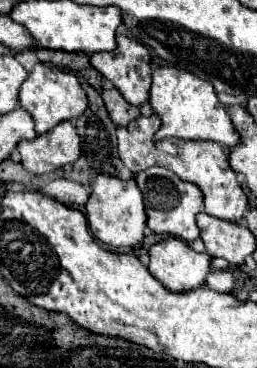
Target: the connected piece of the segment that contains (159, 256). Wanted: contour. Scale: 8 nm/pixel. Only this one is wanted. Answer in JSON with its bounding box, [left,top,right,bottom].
[150,237,212,293]

